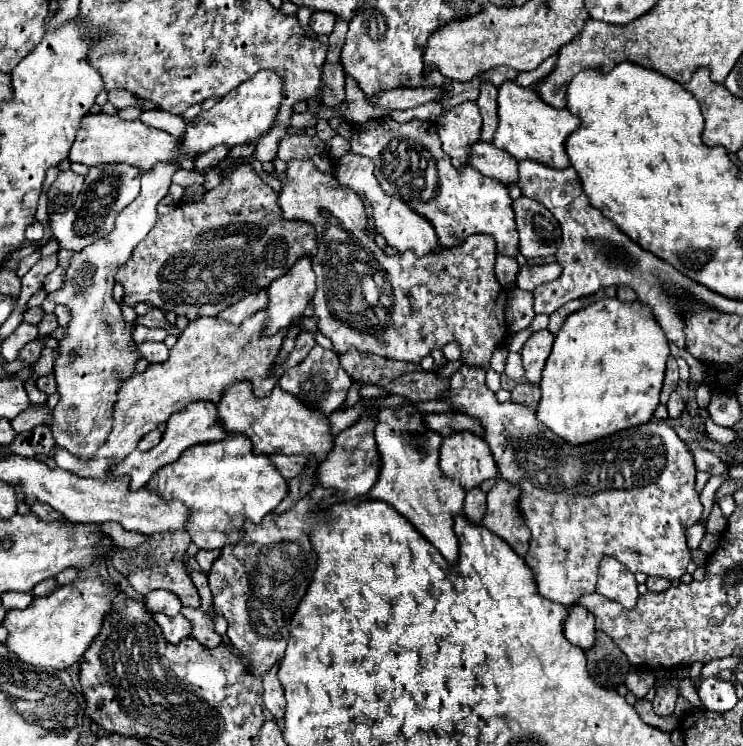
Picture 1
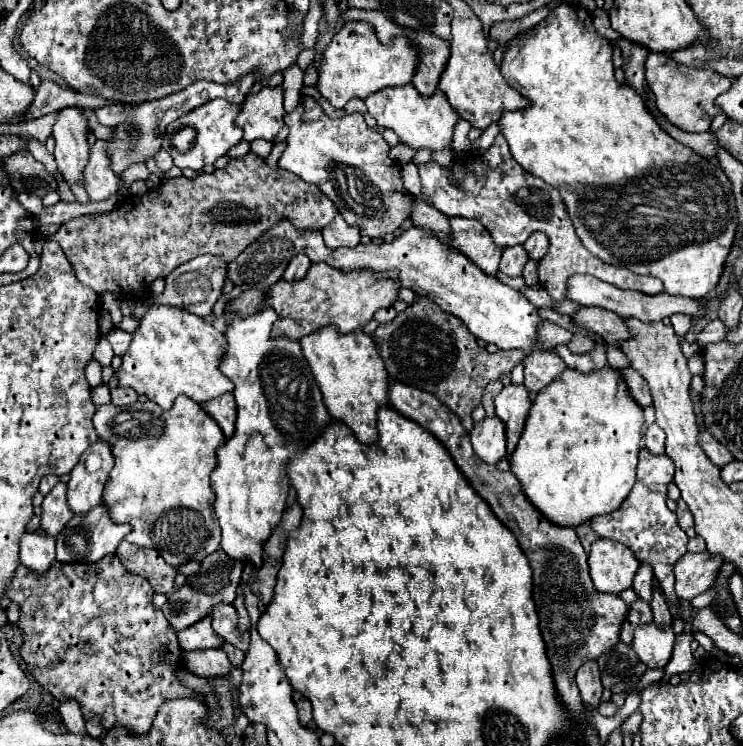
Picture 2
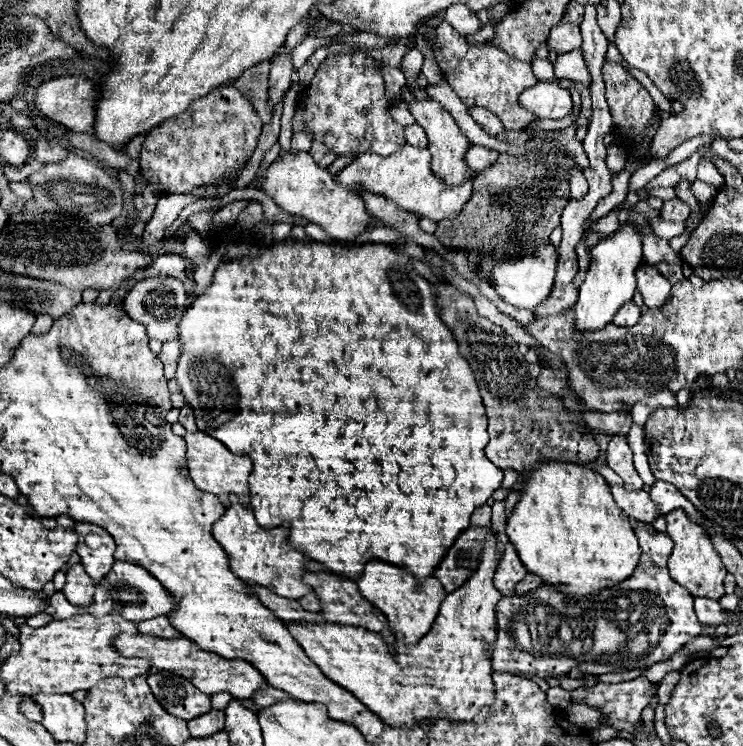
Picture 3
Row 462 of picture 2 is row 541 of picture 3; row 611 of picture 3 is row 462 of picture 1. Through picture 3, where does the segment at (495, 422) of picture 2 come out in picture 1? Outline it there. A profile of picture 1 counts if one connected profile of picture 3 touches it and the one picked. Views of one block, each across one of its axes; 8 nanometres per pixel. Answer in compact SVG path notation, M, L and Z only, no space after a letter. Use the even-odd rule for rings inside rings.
M456 432L442 440L440 468L446 476L458 480L464 490L498 476L498 466L488 444L472 432Z

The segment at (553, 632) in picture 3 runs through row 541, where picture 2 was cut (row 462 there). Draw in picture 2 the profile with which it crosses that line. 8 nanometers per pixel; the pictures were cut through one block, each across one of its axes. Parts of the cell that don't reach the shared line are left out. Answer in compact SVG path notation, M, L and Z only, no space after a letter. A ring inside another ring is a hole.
M642 448L638 454L636 472L638 472L638 476L636 476L632 492L622 502L622 506L612 514L596 516L590 524L592 524L592 530L600 538L608 538L608 540L626 544L640 562L646 562L652 566L654 576L658 578L660 588L666 596L670 614L672 614L672 618L676 618L676 598L678 596L674 594L674 564L686 554L688 536L680 528L676 514L670 512L666 506L668 484L674 478L674 464L668 456L652 456L646 448Z

